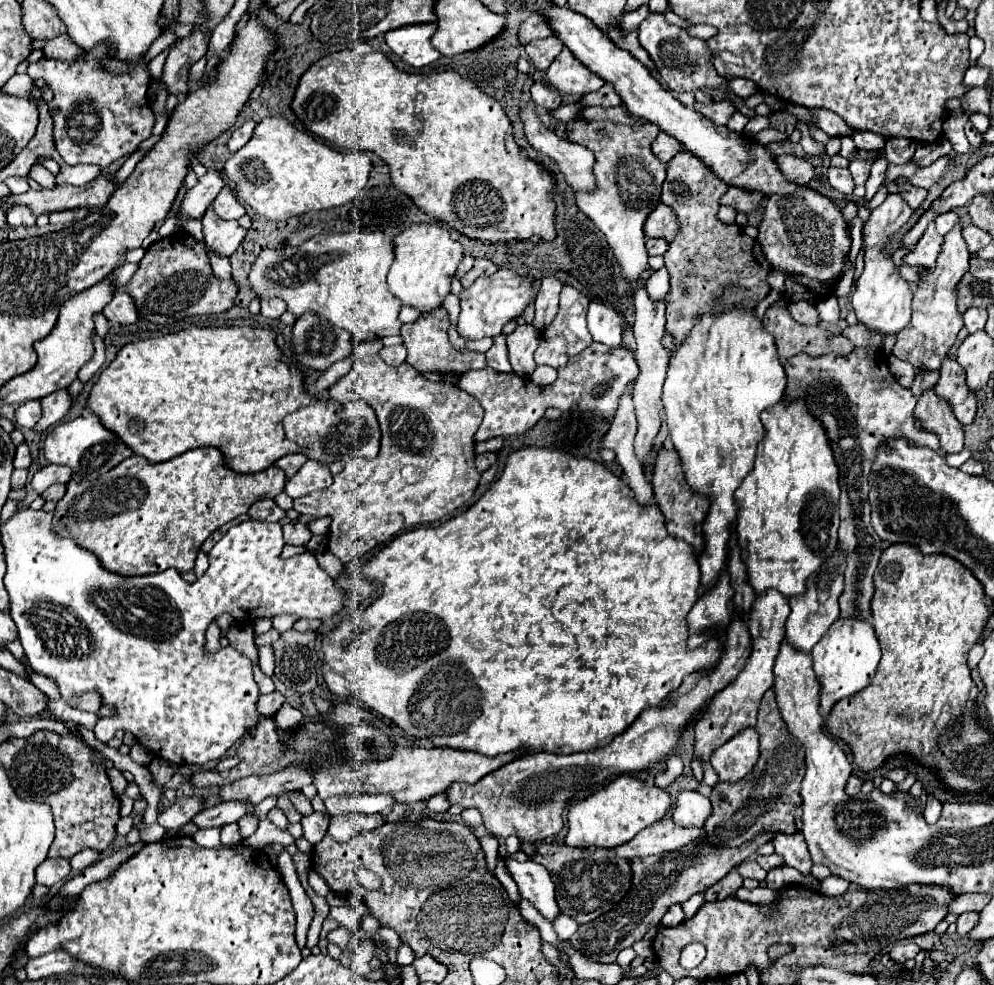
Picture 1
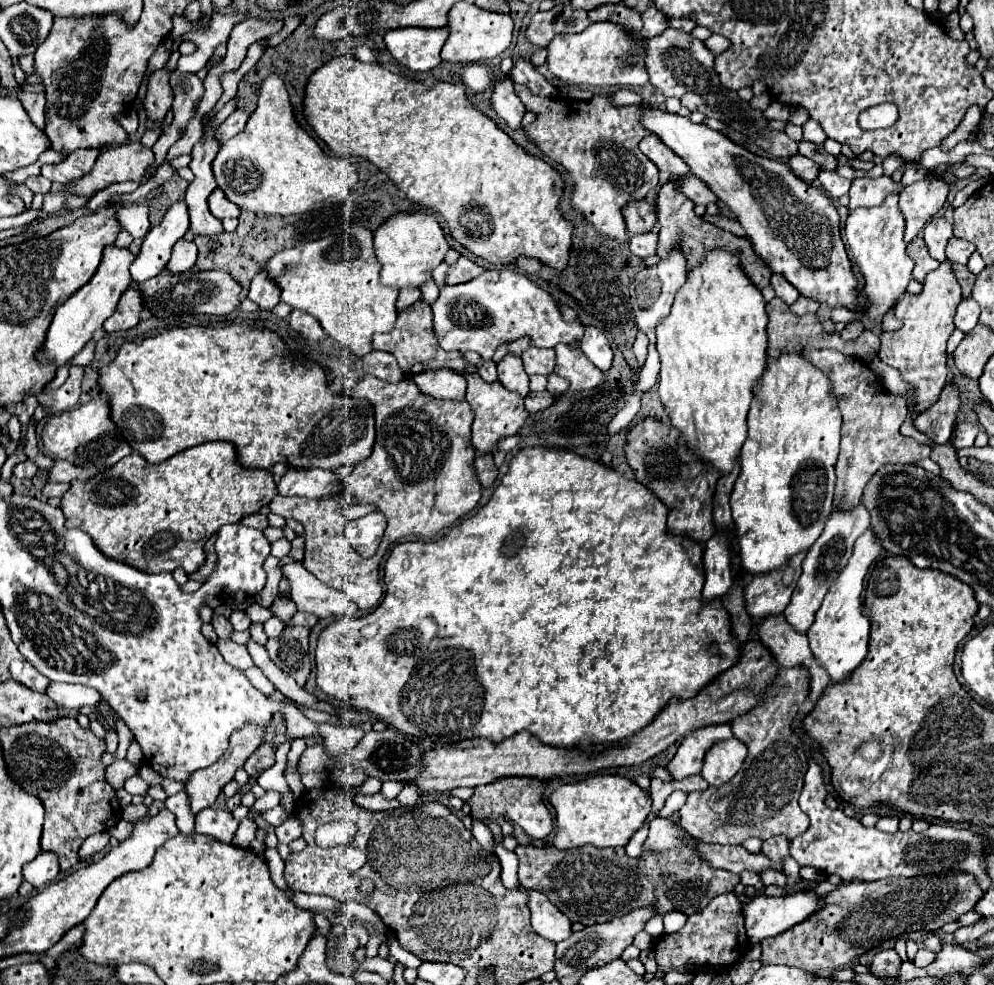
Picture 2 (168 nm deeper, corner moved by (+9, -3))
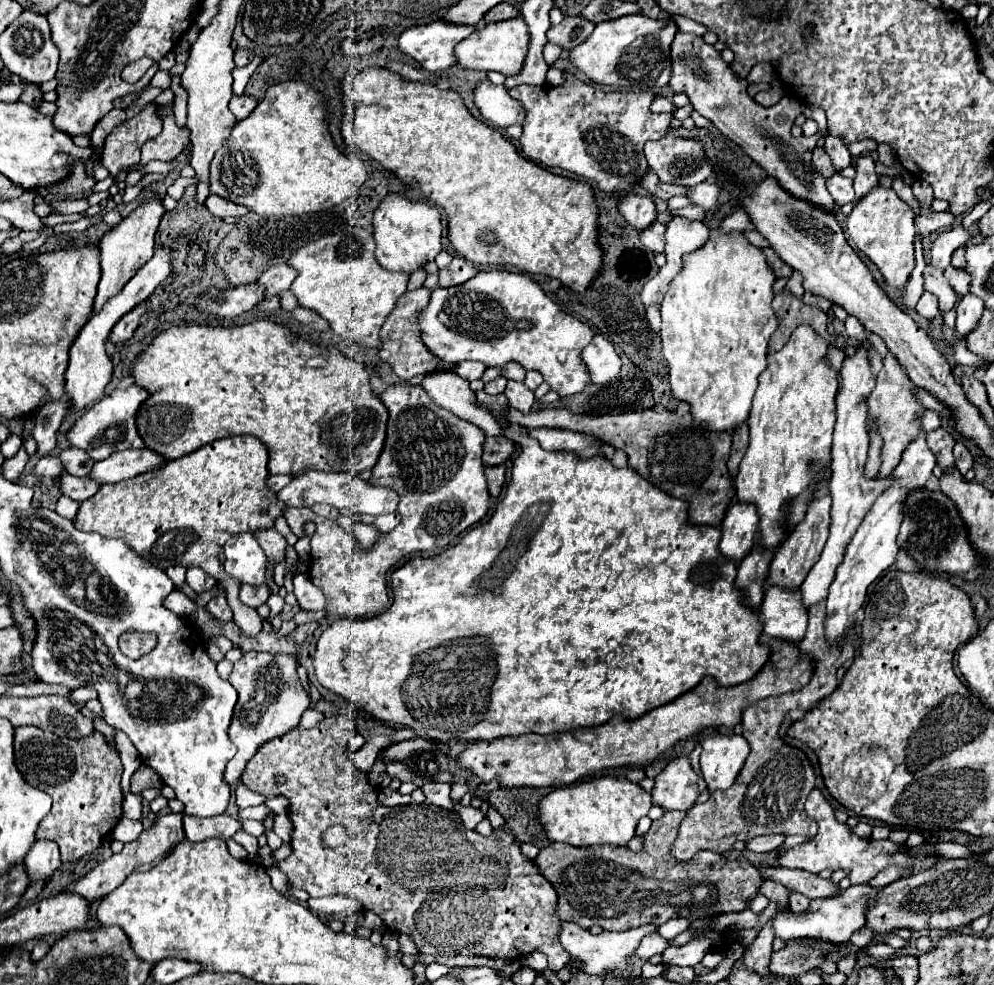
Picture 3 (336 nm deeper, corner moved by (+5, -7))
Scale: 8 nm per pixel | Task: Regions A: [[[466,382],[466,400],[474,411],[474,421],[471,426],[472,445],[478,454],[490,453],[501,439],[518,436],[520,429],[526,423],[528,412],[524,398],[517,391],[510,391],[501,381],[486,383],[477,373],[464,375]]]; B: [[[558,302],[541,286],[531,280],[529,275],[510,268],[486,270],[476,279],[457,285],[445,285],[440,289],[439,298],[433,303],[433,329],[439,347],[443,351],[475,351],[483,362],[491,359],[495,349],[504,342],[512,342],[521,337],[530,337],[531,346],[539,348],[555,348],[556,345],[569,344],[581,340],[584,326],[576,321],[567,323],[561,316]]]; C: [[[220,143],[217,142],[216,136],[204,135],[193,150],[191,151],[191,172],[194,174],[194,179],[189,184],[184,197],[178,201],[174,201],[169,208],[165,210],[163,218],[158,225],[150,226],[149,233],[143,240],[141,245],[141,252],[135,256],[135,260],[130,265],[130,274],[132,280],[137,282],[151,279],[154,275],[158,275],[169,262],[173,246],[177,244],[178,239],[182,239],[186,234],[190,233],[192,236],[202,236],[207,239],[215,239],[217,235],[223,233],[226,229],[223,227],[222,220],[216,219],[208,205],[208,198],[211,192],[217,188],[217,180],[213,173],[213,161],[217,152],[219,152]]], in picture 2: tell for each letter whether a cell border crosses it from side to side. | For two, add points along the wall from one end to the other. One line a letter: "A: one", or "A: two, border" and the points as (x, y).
A: one
B: one
C: two, border (184, 197), (188, 210), (189, 232)

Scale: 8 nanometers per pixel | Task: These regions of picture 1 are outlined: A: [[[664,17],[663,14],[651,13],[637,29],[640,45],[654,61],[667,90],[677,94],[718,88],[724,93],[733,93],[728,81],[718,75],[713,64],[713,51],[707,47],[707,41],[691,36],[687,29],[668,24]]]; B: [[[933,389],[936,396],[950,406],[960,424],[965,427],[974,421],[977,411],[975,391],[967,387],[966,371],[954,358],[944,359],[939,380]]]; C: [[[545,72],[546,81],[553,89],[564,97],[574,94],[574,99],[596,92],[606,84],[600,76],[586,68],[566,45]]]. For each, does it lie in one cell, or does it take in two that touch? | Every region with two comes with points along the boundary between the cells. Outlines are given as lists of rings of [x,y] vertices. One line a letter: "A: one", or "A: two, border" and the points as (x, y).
A: one
B: one
C: one

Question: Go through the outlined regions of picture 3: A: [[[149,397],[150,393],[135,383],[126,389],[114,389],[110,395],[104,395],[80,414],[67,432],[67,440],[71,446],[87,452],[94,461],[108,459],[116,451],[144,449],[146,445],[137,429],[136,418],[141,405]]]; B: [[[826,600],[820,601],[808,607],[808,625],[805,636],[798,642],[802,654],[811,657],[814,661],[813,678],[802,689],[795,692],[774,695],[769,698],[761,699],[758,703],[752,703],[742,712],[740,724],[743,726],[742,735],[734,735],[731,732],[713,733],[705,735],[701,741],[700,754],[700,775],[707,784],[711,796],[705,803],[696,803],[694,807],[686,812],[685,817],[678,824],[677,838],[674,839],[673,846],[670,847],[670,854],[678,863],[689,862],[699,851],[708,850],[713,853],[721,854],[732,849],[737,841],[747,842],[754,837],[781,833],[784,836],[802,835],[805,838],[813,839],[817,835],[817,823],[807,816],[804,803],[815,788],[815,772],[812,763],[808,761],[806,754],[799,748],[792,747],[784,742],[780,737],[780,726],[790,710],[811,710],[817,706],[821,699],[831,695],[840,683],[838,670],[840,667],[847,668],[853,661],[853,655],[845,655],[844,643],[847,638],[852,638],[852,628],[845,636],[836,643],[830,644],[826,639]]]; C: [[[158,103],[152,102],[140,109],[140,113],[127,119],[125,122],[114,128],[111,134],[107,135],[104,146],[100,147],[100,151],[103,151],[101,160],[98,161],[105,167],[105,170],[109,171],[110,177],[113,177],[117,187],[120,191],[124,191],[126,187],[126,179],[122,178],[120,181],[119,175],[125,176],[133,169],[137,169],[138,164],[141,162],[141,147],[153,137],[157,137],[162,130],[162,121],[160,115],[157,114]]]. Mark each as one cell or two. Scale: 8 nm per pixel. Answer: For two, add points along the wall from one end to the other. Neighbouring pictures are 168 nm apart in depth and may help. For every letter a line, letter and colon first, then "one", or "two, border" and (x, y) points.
A: one
B: two, border (741, 736), (748, 745), (748, 755), (734, 781), (727, 788), (711, 792)
C: one

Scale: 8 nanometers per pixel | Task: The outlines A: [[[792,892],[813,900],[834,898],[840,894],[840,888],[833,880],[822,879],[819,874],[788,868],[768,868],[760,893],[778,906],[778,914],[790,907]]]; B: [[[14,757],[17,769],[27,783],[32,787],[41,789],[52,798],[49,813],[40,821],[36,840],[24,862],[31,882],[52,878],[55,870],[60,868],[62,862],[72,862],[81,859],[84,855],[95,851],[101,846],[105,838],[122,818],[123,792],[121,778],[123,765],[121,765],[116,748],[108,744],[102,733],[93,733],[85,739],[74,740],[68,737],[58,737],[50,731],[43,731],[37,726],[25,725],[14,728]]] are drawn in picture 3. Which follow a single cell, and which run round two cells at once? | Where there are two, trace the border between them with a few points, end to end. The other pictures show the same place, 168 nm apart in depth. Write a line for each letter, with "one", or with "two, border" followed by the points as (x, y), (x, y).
A: two, border (765, 878), (774, 879), (792, 891)
B: two, border (36, 839), (51, 839), (57, 845), (62, 861)

